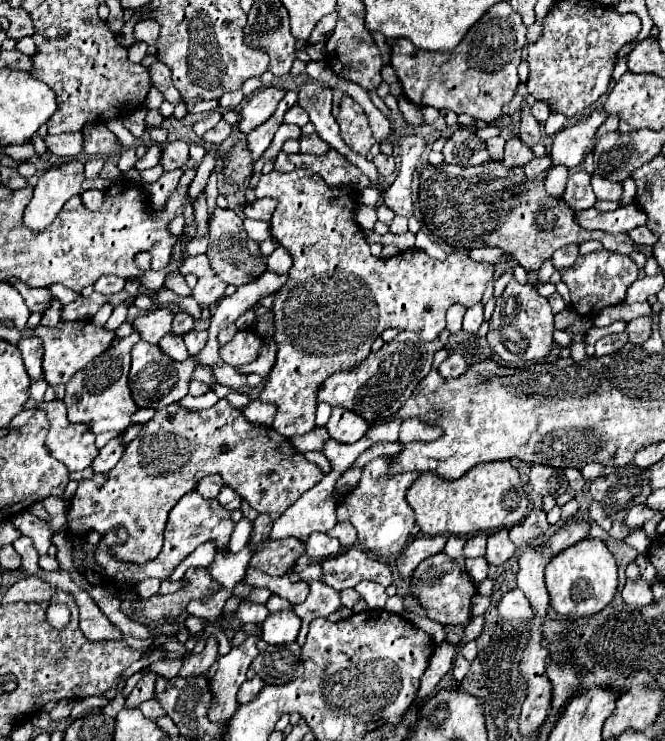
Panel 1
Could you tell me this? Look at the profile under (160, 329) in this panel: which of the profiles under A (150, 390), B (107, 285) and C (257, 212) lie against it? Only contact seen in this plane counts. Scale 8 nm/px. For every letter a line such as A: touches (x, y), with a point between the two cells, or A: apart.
A: touches (149, 342)
B: apart
C: apart

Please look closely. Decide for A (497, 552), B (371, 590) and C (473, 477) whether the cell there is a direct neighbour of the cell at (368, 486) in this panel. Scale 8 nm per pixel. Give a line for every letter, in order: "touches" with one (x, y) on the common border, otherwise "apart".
A: apart
B: apart
C: touches (407, 499)

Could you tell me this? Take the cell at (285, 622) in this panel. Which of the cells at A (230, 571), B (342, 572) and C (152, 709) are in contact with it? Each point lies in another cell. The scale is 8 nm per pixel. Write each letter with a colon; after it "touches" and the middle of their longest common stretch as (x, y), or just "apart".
A: apart
B: apart
C: apart

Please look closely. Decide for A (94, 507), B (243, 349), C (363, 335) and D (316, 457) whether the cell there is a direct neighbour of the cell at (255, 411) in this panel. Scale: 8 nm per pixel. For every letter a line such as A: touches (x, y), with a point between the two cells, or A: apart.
A: touches (252, 422)
B: apart
C: touches (275, 409)
D: apart

